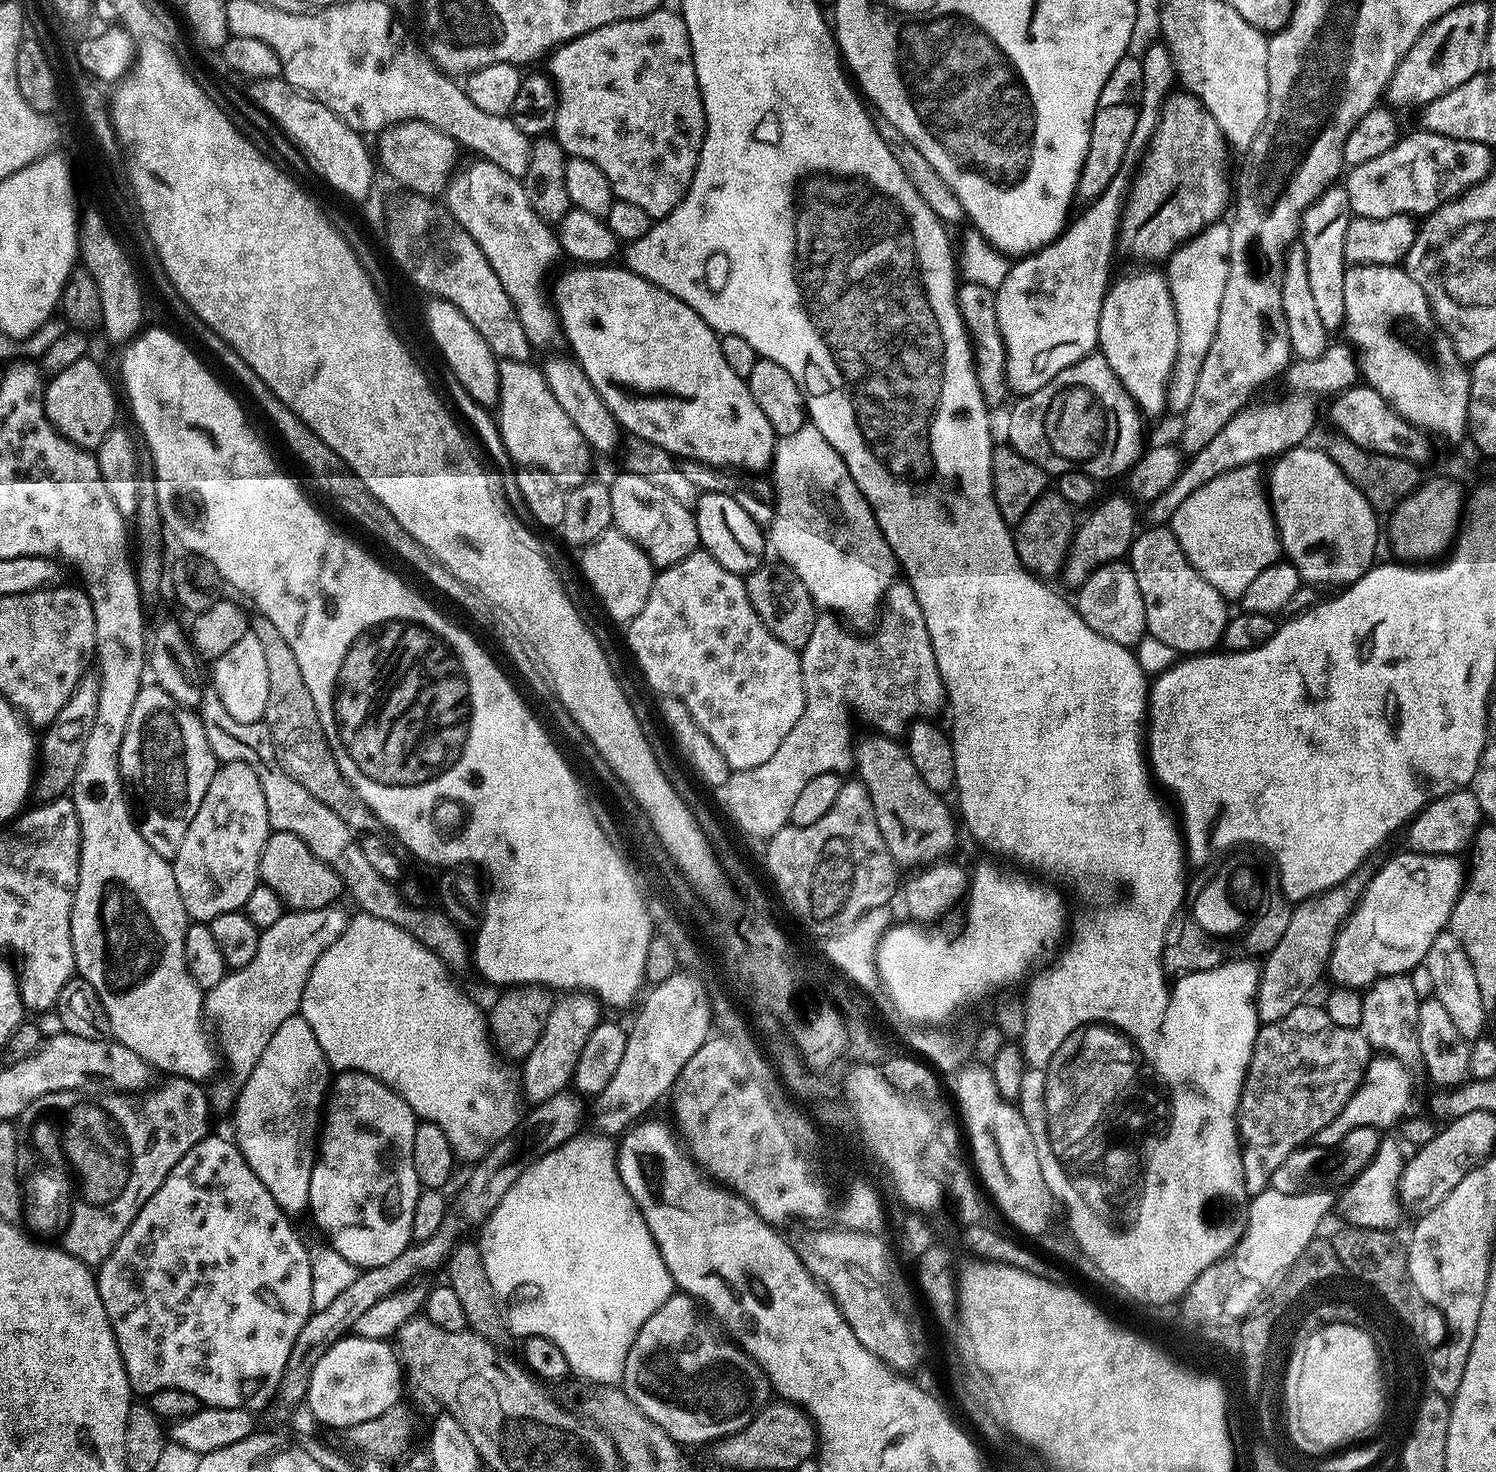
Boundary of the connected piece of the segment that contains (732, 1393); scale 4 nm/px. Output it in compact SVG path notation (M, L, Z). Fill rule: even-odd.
M674 1294L669 1300L662 1302L662 1306L658 1306L658 1310L650 1314L650 1318L646 1318L642 1330L638 1330L626 1354L622 1381L624 1393L628 1395L630 1402L634 1402L634 1406L638 1406L638 1410L642 1410L642 1414L646 1414L646 1418L650 1418L650 1422L666 1430L666 1434L670 1434L670 1438L681 1446L711 1445L725 1436L731 1436L737 1428L747 1426L774 1396L768 1375L759 1364L751 1356L747 1356L739 1344L725 1338L719 1331L712 1332L711 1323L713 1321L691 1296Z

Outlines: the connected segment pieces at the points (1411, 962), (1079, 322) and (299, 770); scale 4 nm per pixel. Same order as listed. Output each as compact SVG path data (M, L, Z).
M1403 850L1397 856L1392 856L1376 873L1372 876L1372 881L1368 885L1363 885L1360 898L1356 901L1355 908L1352 909L1352 913L1348 915L1348 919L1344 921L1344 924L1340 928L1340 932L1336 936L1336 941L1332 947L1332 953L1328 959L1328 967L1326 969L1327 979L1330 978L1333 981L1333 985L1342 988L1355 988L1357 990L1363 990L1368 985L1373 984L1376 980L1381 980L1383 976L1402 976L1411 973L1412 969L1417 968L1419 964L1424 962L1427 956L1427 951L1430 948L1430 944L1434 938L1438 937L1440 932L1445 931L1448 928L1448 919L1450 914L1454 910L1454 906L1458 902L1460 897L1460 891L1464 889L1464 882L1466 879L1465 865L1460 865L1461 857L1459 855L1436 855L1435 853L1425 852L1413 852L1411 850Z
M1157 42L1149 46L1145 52L1142 52L1140 56L1142 62L1142 102L1140 103L1140 113L1138 114L1138 122L1134 126L1134 134L1130 138L1130 146L1126 150L1124 155L1124 164L1120 167L1119 174L1112 179L1110 186L1106 186L1106 190L1102 190L1102 194L1096 197L1087 205L1088 208L1080 217L1073 219L1071 223L1065 227L1064 231L1060 233L1057 240L1050 241L1045 248L1040 249L1039 252L1029 252L1028 255L1019 257L1009 267L1006 278L1002 282L1002 286L998 286L994 291L996 293L996 313L998 314L998 330L1000 331L1000 337L1004 343L1004 349L1006 350L1006 366L1004 367L1004 377L1008 380L1008 387L1017 397L1029 396L1034 394L1034 390L1042 390L1042 386L1046 386L1046 382L1050 382L1050 378L1054 378L1074 362L1078 362L1082 358L1093 355L1097 351L1098 341L1100 335L1098 334L1098 322L1100 321L1100 311L1102 310L1102 302L1106 291L1110 286L1110 279L1108 280L1108 267L1112 264L1112 248L1117 247L1118 233L1120 230L1120 214L1124 210L1124 202L1128 198L1128 189L1130 187L1130 181L1134 175L1134 169L1139 165L1142 159L1142 153L1148 146L1148 140L1152 136L1152 131L1156 128L1156 120L1160 116L1160 108L1163 106L1166 97L1169 95L1170 89L1177 83L1178 77L1176 74L1176 67L1172 65L1172 55L1168 49L1168 45L1163 42Z
M256 614L250 620L250 632L262 642L262 654L266 657L266 679L269 681L266 693L266 710L263 723L268 725L270 738L274 742L274 750L282 770L294 778L318 802L330 806L342 822L346 822L357 834L372 834L377 831L378 821L358 798L356 791L346 782L346 778L338 770L338 762L332 753L326 734L322 730L322 722L318 722L318 710L314 710L314 698L310 698L310 690L306 690L306 682L302 679L302 670L294 659L294 652L286 646L286 638L278 634L278 626L270 622L270 618Z

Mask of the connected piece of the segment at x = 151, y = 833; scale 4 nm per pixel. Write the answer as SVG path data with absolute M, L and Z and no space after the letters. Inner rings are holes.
M155 682L143 685L134 698L134 710L130 710L130 722L126 722L126 734L122 738L120 751L120 775L124 783L140 799L140 808L144 811L144 820L139 821L140 833L158 854L173 857L182 846L182 838L186 838L186 830L190 830L190 822L194 814L198 814L198 806L202 806L202 798L206 798L206 786L210 786L210 778L214 778L218 761L210 750L210 742L206 742L204 723L193 709L183 708L166 690Z

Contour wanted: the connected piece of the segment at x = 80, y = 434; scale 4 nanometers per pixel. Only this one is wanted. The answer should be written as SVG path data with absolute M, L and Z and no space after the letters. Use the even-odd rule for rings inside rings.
M92 358L74 362L74 366L66 366L66 370L55 373L47 381L44 390L44 414L60 435L72 444L89 450L99 448L102 438L106 438L110 429L118 424L116 396L112 393L112 384Z

